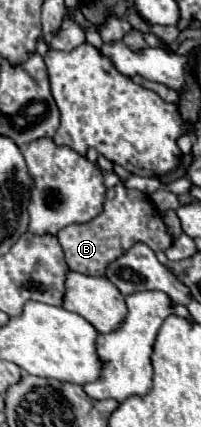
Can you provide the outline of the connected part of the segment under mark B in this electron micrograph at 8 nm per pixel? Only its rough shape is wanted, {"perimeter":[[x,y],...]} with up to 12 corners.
{"perimeter":[[123,183],[97,219],[57,239],[77,273],[105,275],[135,243],[173,243],[159,211]]}

